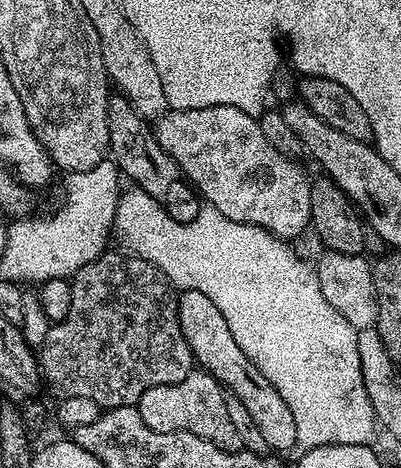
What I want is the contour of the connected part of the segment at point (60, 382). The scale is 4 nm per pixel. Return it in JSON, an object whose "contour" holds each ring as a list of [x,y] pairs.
{"contour":[[[106,250],[97,259],[93,259],[86,266],[81,267],[70,279],[71,305],[67,312],[67,318],[56,321],[49,330],[47,338],[39,346],[38,365],[41,370],[42,381],[50,385],[50,390],[55,394],[54,397],[83,397],[89,398],[102,409],[118,408],[123,405],[136,405],[140,398],[152,386],[174,385],[185,379],[195,366],[193,352],[187,346],[186,338],[183,336],[182,327],[179,326],[178,304],[175,290],[166,275],[163,274],[153,263],[147,262],[138,256],[128,254],[119,250],[112,252]]]}

